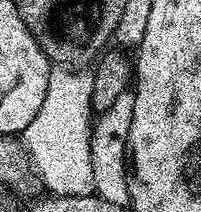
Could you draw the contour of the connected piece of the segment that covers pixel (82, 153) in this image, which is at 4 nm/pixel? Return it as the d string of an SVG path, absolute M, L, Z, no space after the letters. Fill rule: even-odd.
M53 66L46 101L38 109L38 117L26 125L22 142L37 180L53 195L93 194L94 174L91 168L91 137L94 122L92 71L79 67Z

